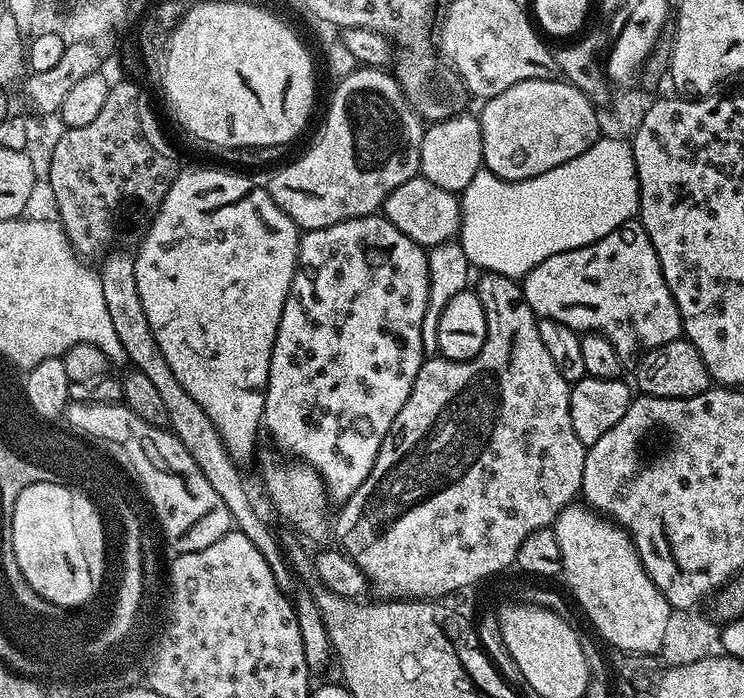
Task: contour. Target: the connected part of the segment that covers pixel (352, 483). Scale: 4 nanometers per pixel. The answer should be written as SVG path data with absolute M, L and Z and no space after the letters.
M337 224L328 228L314 228L300 236L300 248L296 252L296 273L288 291L288 297L282 310L282 318L278 326L278 334L274 338L274 350L270 354L270 370L268 371L268 389L264 391L264 418L262 421L266 432L284 452L305 460L318 475L324 479L328 492L337 502L349 500L362 486L362 482L370 474L374 462L378 458L378 450L394 422L398 418L398 410L406 406L406 398L410 398L410 390L414 386L414 378L418 378L420 365L424 363L424 347L422 346L422 318L428 305L428 258L425 249L406 238L402 230L390 226L390 244L394 244L394 264L364 264L360 256L360 246L356 242L348 242L348 236L342 238L344 230Z

